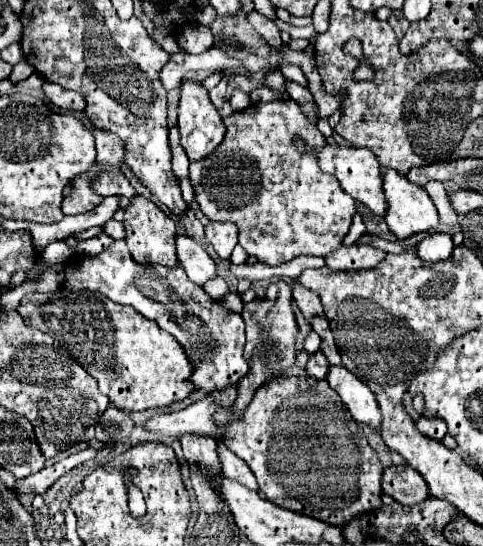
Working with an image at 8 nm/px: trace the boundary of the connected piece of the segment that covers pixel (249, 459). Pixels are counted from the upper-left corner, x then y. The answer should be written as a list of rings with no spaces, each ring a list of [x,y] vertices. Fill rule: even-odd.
[[[278,377],[264,383],[244,413],[244,419],[232,421],[228,447],[242,457],[258,479],[258,491],[278,507],[310,515],[320,521],[342,525],[362,511],[382,507],[382,463],[362,433],[362,425],[350,415],[342,399],[328,387],[326,379],[314,377]]]

